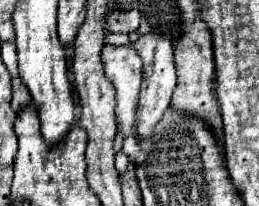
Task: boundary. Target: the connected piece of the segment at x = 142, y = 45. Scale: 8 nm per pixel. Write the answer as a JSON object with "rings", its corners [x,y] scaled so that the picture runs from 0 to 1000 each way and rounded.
{"rings":[[[602,160],[548,170],[525,209],[510,209],[510,228],[533,248],[533,267],[556,296],[556,383],[541,432],[541,519],[525,549],[525,626],[533,626],[533,665],[564,675],[587,655],[602,597],[625,578],[633,539],[656,519],[656,481],[680,422],[672,238],[664,238],[664,189],[649,189],[649,170],[602,170]]]}

